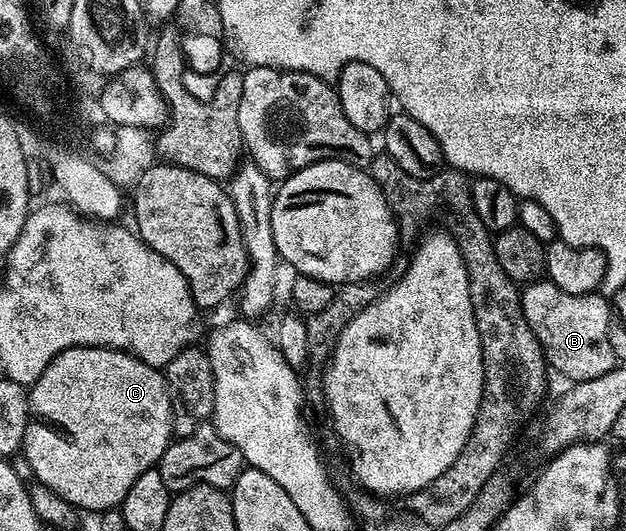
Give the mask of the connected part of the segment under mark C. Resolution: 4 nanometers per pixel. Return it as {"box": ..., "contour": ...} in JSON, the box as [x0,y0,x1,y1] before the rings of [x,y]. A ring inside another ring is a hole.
{"box":[22,346,174,512],"contour":[[[72,346],[66,352],[54,356],[54,360],[46,368],[46,372],[42,372],[42,376],[38,376],[38,380],[28,390],[28,408],[30,417],[22,447],[22,458],[28,461],[29,468],[36,473],[35,481],[39,485],[50,487],[62,496],[62,500],[66,500],[71,506],[75,506],[81,511],[103,512],[119,507],[126,492],[130,492],[130,484],[134,484],[134,480],[138,480],[138,476],[142,476],[142,472],[153,469],[159,463],[162,452],[166,452],[169,442],[174,438],[172,396],[168,393],[168,382],[163,373],[157,367],[146,364],[141,358],[127,354],[124,350],[107,350],[105,346]]]}

